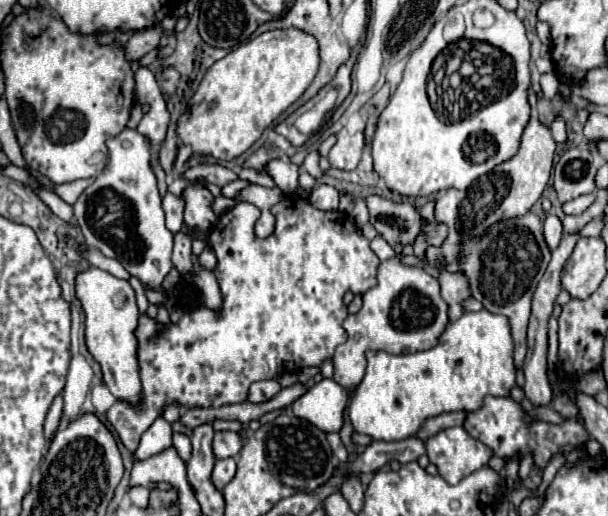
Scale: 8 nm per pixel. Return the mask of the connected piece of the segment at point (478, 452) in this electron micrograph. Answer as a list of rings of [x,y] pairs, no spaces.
[[[454,426],[428,438],[426,454],[448,484],[458,484],[464,476],[486,466],[494,452],[474,440],[462,426]]]

